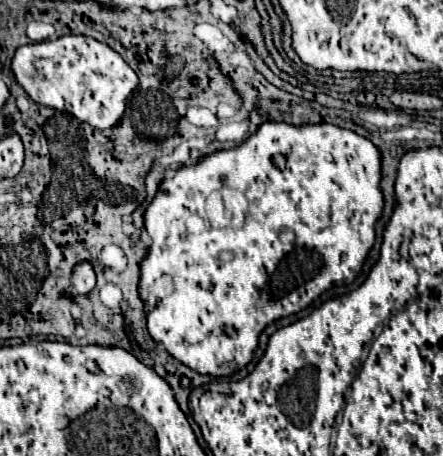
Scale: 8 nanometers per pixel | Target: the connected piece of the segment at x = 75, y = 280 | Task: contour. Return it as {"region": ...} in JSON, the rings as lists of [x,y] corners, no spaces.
{"region":[[[83,261],[78,263],[73,270],[71,277],[72,285],[80,295],[89,293],[93,287],[95,287],[95,273],[93,273],[93,267]]]}

